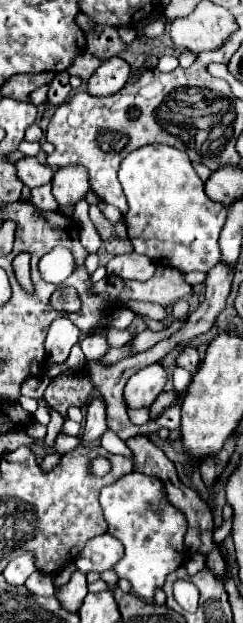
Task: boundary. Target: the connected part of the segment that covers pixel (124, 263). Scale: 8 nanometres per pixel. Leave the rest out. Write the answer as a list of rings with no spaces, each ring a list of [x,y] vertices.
[[[139,253],[129,255],[115,255],[107,263],[107,275],[115,273],[123,280],[147,281],[155,273],[155,263],[149,257],[143,257]]]

